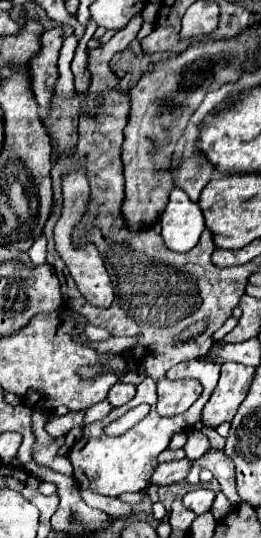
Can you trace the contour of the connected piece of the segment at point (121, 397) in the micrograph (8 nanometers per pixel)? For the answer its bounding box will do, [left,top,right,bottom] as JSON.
[108,381,136,407]

